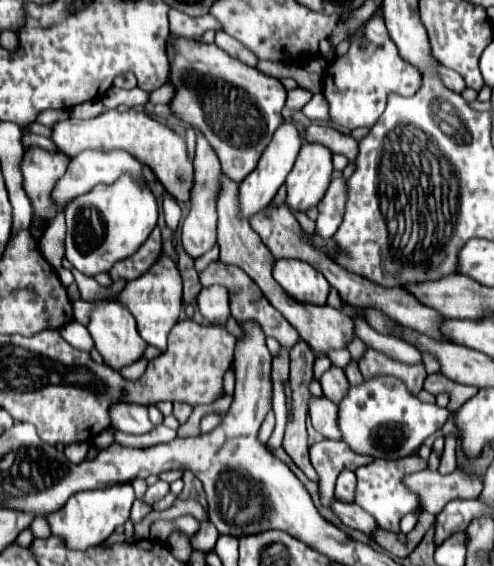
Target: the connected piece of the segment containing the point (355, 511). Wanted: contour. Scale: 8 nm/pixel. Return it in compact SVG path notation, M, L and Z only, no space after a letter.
M333 499L331 507L337 513L337 517L351 529L357 529L363 533L371 533L379 529L379 525L375 523L375 517L367 515L367 511L363 511L357 503L339 503L337 499Z

